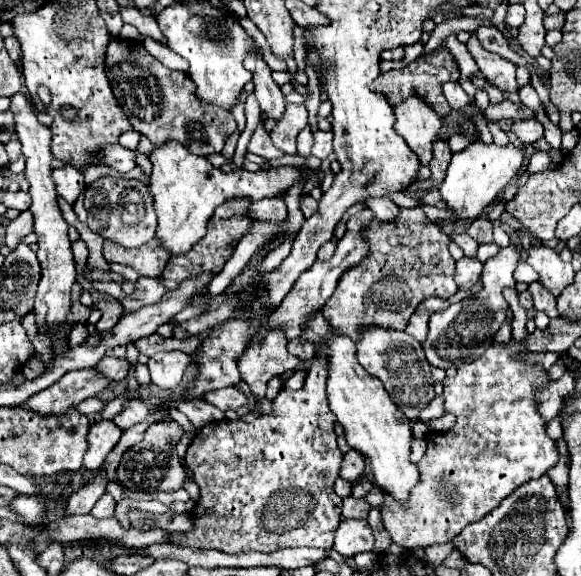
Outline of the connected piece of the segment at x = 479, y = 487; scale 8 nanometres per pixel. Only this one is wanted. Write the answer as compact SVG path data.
M494 342L478 360L460 366L454 378L444 378L444 406L446 412L456 414L454 428L448 432L430 432L426 436L428 450L418 462L422 478L404 506L392 496L384 496L384 506L380 510L382 522L396 544L414 550L436 542L448 542L468 524L482 520L518 486L530 478L540 478L548 472L548 468L558 464L558 446L556 440L546 434L546 420L538 414L536 398L536 392L548 386L552 380L542 366L520 360L524 354L530 354L530 350L524 348L514 352L510 344Z

